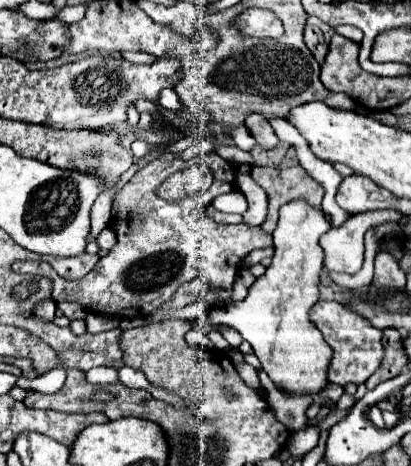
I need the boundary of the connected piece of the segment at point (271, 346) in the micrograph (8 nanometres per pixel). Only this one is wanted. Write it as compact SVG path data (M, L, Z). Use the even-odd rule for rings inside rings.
M304 199L286 203L280 209L278 227L272 233L274 247L276 247L272 265L266 269L266 273L262 277L258 277L250 285L248 295L242 301L234 301L224 307L214 307L210 311L212 325L228 325L228 327L236 329L242 335L242 339L246 339L252 345L254 355L260 359L268 377L276 385L284 387L288 391L288 397L318 395L326 387L326 365L330 363L332 349L330 349L330 345L326 345L322 333L318 333L318 329L314 329L314 325L310 325L308 313L310 313L312 305L318 301L318 281L320 281L320 271L322 271L322 249L318 245L318 239L328 229L330 229L330 223L322 209L308 205Z

